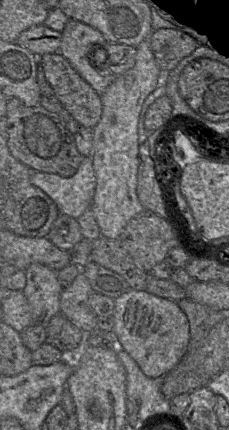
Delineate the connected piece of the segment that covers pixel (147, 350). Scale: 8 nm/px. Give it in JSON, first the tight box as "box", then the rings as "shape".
{"box":[113,289,190,378],"shape":[[[129,289],[115,299],[113,331],[118,337],[117,349],[124,349],[150,378],[164,377],[182,360],[190,342],[186,314],[172,299],[146,290]]]}

